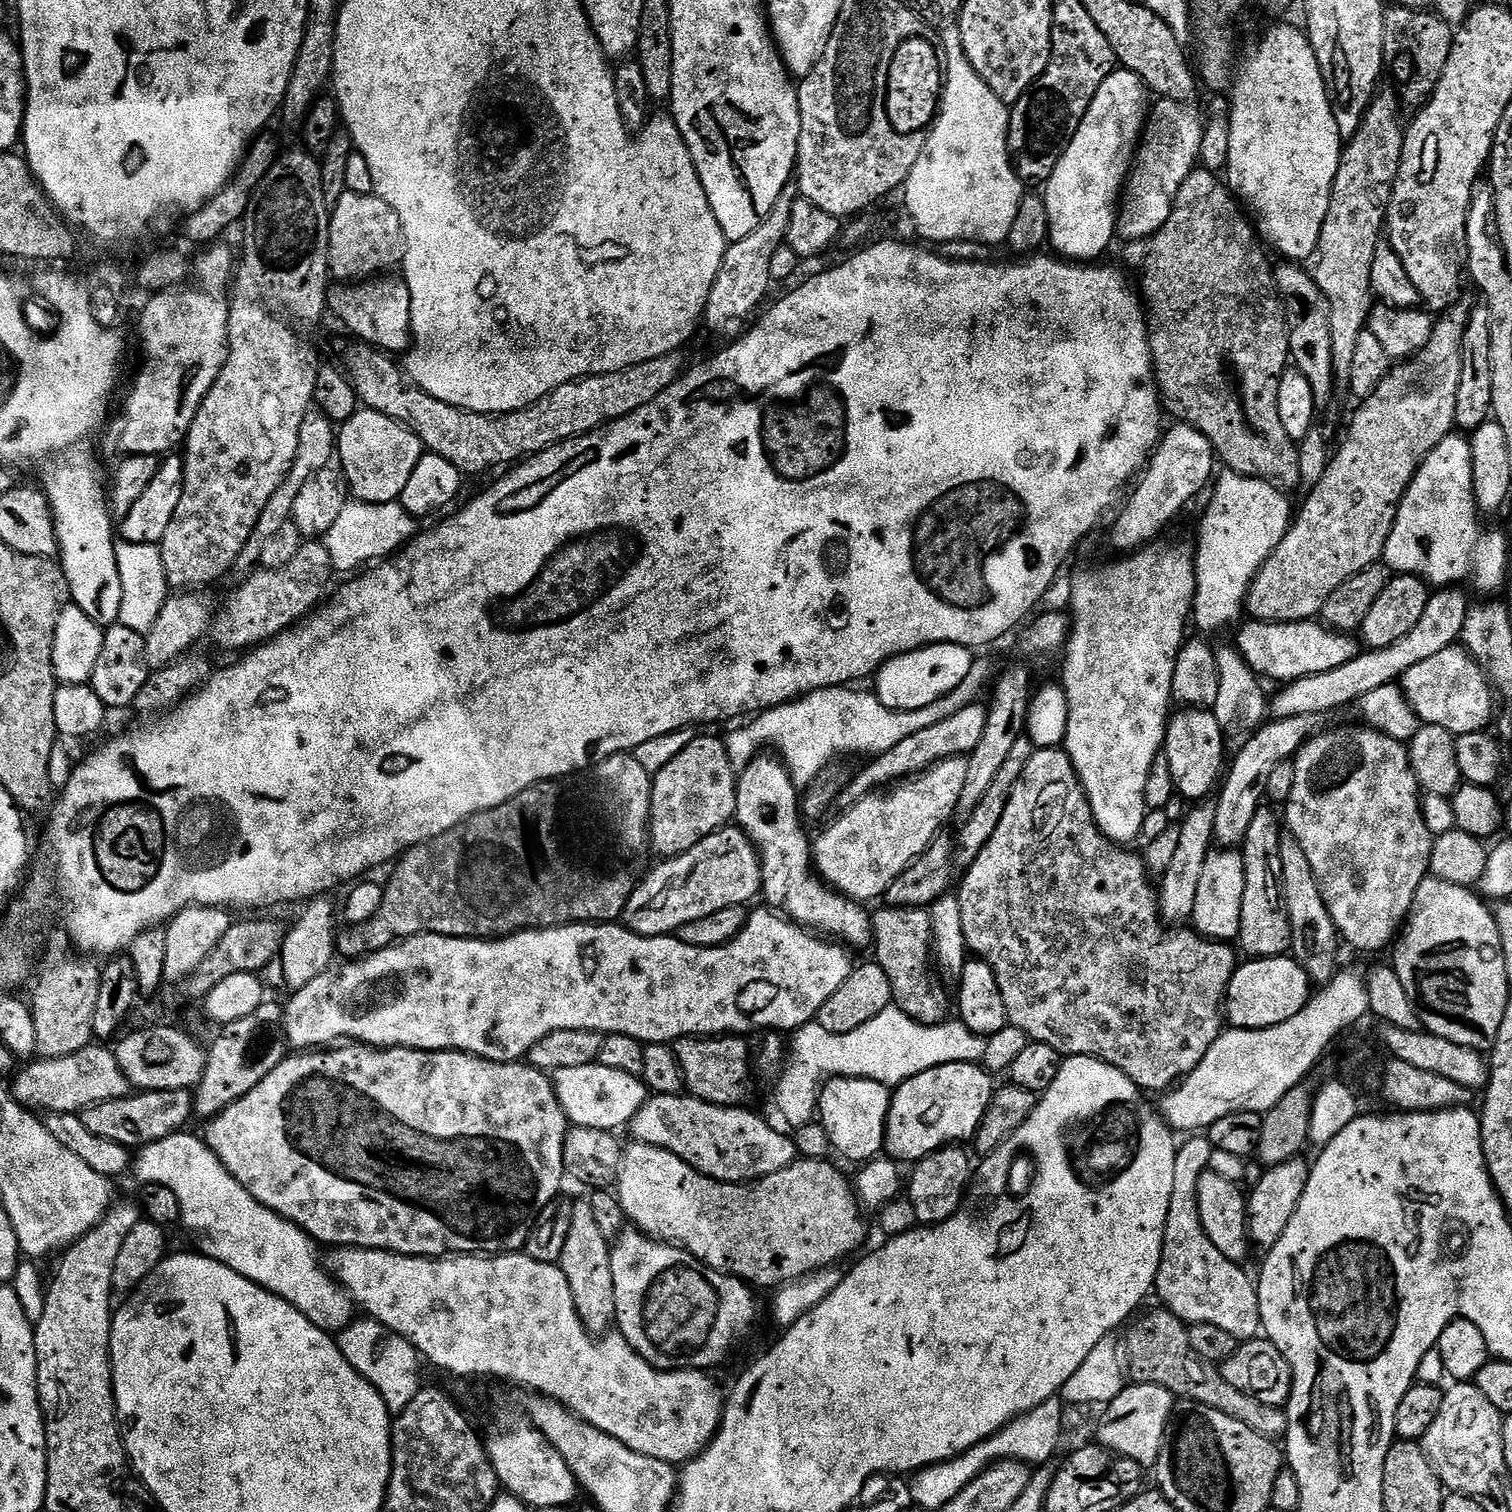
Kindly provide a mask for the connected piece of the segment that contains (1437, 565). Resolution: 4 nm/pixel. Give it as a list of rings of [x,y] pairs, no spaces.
[[[1464,434],[1442,438],[1420,464],[1398,506],[1383,563],[1393,573],[1416,576],[1440,590],[1472,579],[1478,591],[1496,592],[1508,580],[1508,536],[1483,532],[1480,519],[1482,513],[1474,498],[1471,439]]]

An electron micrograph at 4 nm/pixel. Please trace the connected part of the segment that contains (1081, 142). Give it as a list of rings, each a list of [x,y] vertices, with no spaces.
[[[1117,67],[1110,78],[1098,86],[1098,94],[1094,94],[1086,118],[1082,118],[1058,166],[1054,166],[1052,175],[1043,185],[1048,238],[1061,257],[1073,262],[1096,262],[1111,246],[1112,239],[1117,239],[1118,205],[1132,162],[1136,159],[1136,149],[1140,147],[1146,119],[1144,99],[1149,96],[1138,74]]]

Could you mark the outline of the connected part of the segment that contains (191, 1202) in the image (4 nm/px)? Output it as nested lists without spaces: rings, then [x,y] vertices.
[[[187,1131],[175,1132],[170,1138],[162,1138],[158,1142],[148,1144],[139,1149],[134,1160],[134,1176],[140,1179],[141,1185],[161,1184],[167,1186],[178,1198],[180,1207],[180,1224],[188,1227],[196,1236],[201,1236],[199,1251],[212,1260],[230,1266],[242,1278],[262,1286],[266,1291],[273,1292],[278,1298],[290,1302],[314,1326],[323,1328],[329,1334],[339,1333],[341,1328],[351,1324],[354,1319],[352,1297],[340,1287],[329,1271],[320,1261],[321,1249],[312,1237],[306,1235],[294,1222],[282,1218],[274,1210],[262,1206],[226,1169],[223,1162],[211,1152],[199,1135],[187,1136]]]

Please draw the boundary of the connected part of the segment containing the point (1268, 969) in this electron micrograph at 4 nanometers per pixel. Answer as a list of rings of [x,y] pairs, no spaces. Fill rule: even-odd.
[[[1291,955],[1261,956],[1241,963],[1232,976],[1226,997],[1226,1020],[1231,1027],[1269,1028],[1278,1026],[1308,1005],[1308,997],[1313,995],[1314,985],[1306,970]]]

